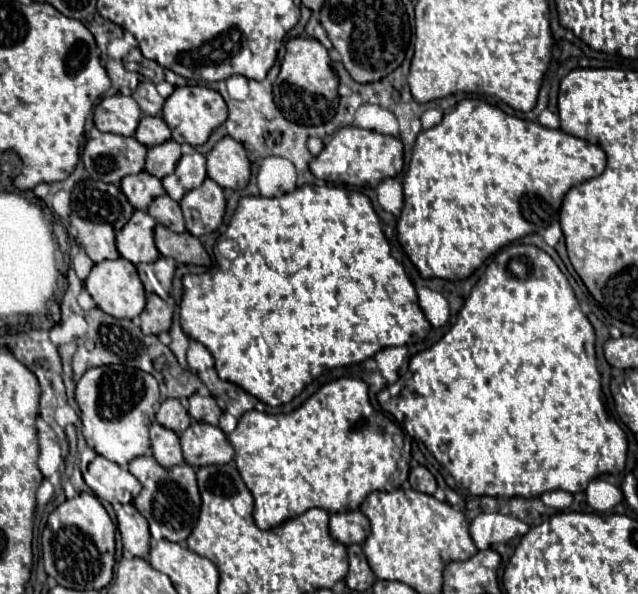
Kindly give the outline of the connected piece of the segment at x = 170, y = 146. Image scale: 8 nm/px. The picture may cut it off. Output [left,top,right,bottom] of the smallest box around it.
[146,141,180,179]

